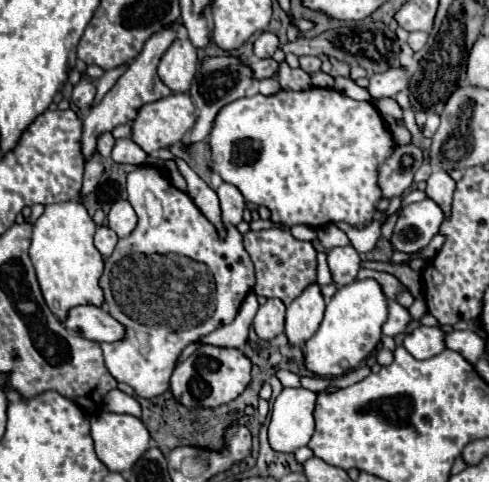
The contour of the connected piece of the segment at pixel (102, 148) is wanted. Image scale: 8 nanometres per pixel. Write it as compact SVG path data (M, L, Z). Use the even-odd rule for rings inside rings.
M104 133L104 135L98 139L98 153L100 153L104 159L108 159L110 153L112 153L112 149L114 149L114 143L116 143L116 139L114 139L110 133Z

